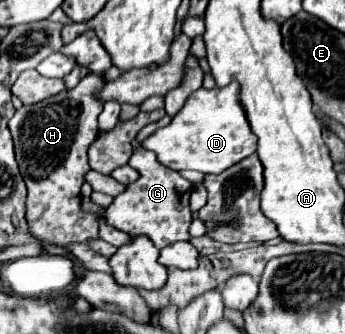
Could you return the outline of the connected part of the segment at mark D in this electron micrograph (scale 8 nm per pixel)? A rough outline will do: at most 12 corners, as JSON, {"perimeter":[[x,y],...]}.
{"perimeter":[[239,84],[199,88],[143,148],[221,174],[257,152]]}

